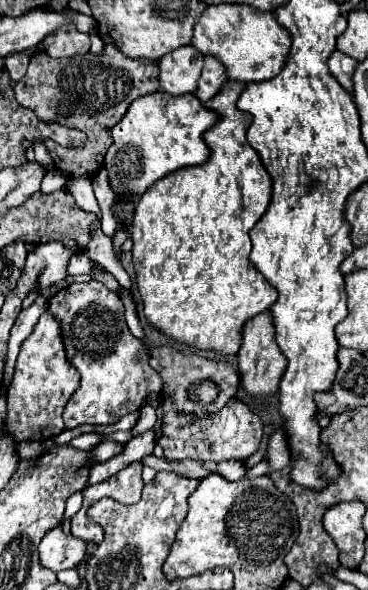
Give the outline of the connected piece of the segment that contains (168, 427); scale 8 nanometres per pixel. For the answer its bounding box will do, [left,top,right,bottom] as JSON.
[156,399,264,461]

